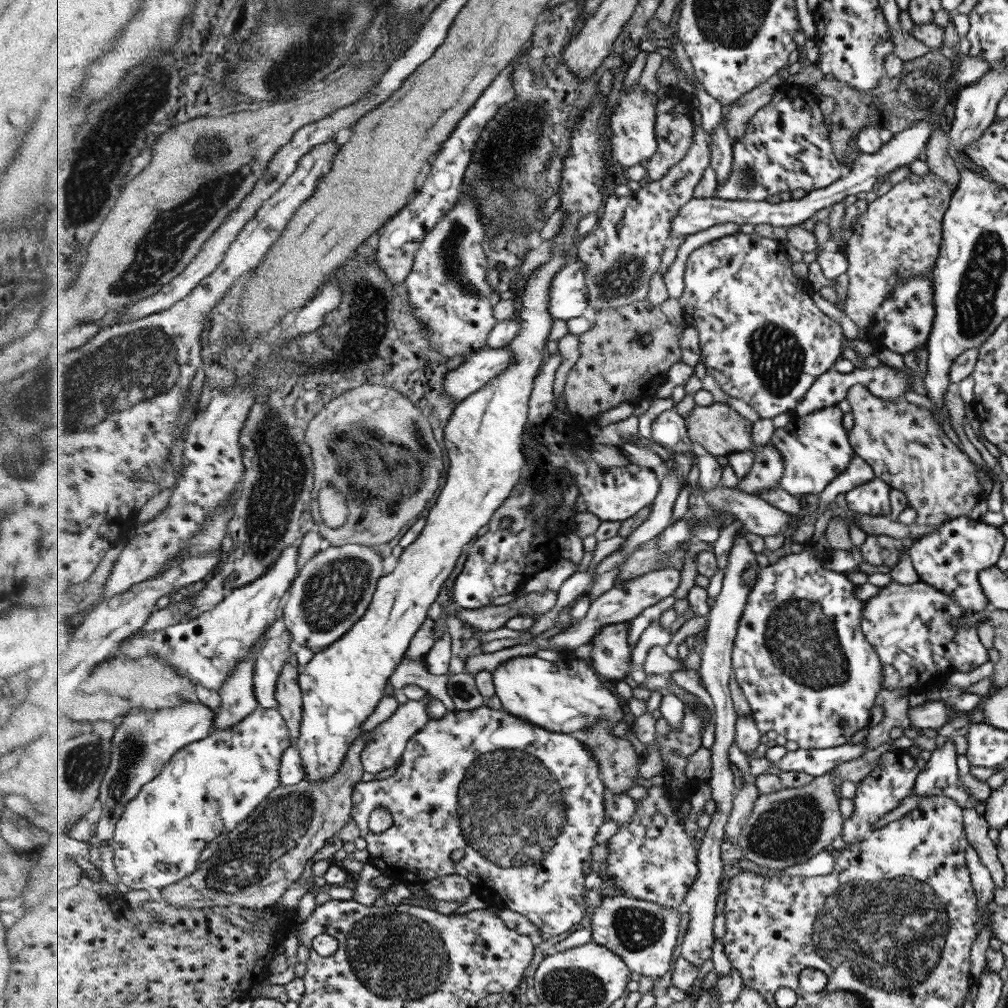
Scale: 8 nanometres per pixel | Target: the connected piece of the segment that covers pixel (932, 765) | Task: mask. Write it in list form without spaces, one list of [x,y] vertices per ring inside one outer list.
[[[952,739],[934,742],[930,760],[921,763],[921,772],[915,779],[913,794],[948,796],[962,808],[967,806],[969,795],[959,782],[956,746]]]

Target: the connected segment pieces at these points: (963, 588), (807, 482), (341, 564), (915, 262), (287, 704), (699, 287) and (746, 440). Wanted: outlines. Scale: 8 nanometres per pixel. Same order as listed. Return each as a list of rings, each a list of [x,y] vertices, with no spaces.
[[[961,516],[942,523],[938,530],[930,532],[927,536],[906,544],[906,549],[919,580],[930,583],[932,587],[950,595],[966,614],[974,614],[984,610],[988,603],[980,586],[978,573],[997,564],[1006,542],[1000,527]]]
[[[837,404],[808,416],[793,415],[785,427],[774,432],[770,443],[776,443],[786,461],[786,474],[780,486],[794,495],[819,494],[826,488],[826,484],[830,484],[839,473],[848,468],[855,449],[850,443],[849,430],[842,425],[845,413],[846,407]]]
[[[359,543],[345,546],[332,546],[324,549],[304,565],[300,576],[292,584],[292,593],[284,603],[284,619],[287,628],[292,632],[296,645],[308,646],[316,653],[326,650],[352,630],[366,615],[370,601],[375,598],[380,579],[384,577],[384,556],[378,550]]]
[[[932,171],[921,176],[912,173],[903,181],[893,184],[886,194],[876,196],[868,204],[867,210],[854,222],[851,227],[852,236],[844,250],[849,263],[846,273],[850,277],[850,285],[847,288],[843,311],[856,323],[858,329],[869,326],[878,308],[894,293],[897,285],[920,276],[926,279],[933,272],[940,250],[942,220],[953,191],[946,181]]]
[[[296,653],[290,655],[286,665],[284,665],[284,671],[280,675],[276,690],[276,698],[280,701],[278,709],[288,721],[294,746],[297,746],[297,742],[299,742],[304,716],[305,702],[301,686],[302,669]]]
[[[740,231],[736,232],[736,234],[701,244],[690,256],[687,267],[686,283],[687,288],[685,294],[680,299],[680,304],[683,308],[687,324],[695,327],[699,331],[702,352],[704,352],[702,353],[702,362],[704,362],[707,372],[715,377],[716,381],[721,385],[721,388],[729,396],[748,403],[748,405],[760,414],[761,418],[772,419],[784,413],[794,414],[798,409],[798,406],[806,399],[808,392],[812,386],[814,386],[814,383],[816,383],[816,379],[818,379],[820,375],[823,375],[824,372],[833,370],[834,364],[838,362],[840,356],[842,356],[843,342],[848,344],[846,346],[852,346],[856,353],[863,359],[869,354],[877,353],[877,351],[866,341],[862,342],[858,338],[852,343],[845,338],[842,326],[840,326],[836,320],[832,320],[830,316],[826,316],[824,312],[818,310],[816,300],[814,300],[815,292],[813,291],[809,280],[802,280],[802,278],[796,276],[794,262],[790,260],[790,252],[788,252],[788,248],[786,248],[782,242],[778,242],[778,240],[764,238],[762,234]]]
[[[717,403],[710,407],[697,406],[692,414],[687,416],[690,435],[695,443],[700,443],[716,456],[729,457],[732,452],[753,452],[755,448],[755,424],[744,418],[738,410],[728,404]]]

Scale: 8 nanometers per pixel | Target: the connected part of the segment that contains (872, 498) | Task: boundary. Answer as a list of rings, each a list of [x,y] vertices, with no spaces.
[[[875,476],[870,482],[845,493],[846,504],[855,513],[889,516],[890,490],[893,488],[888,483]]]

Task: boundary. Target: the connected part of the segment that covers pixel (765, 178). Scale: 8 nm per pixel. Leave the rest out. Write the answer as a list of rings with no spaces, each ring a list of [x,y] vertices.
[[[789,83],[782,87],[768,106],[758,111],[750,120],[744,139],[735,144],[735,161],[732,175],[726,183],[718,186],[717,197],[726,200],[768,201],[770,196],[794,190],[818,191],[830,187],[842,176],[839,157],[835,155],[834,144],[828,138],[828,130],[822,118],[819,97],[808,86],[793,86]]]

